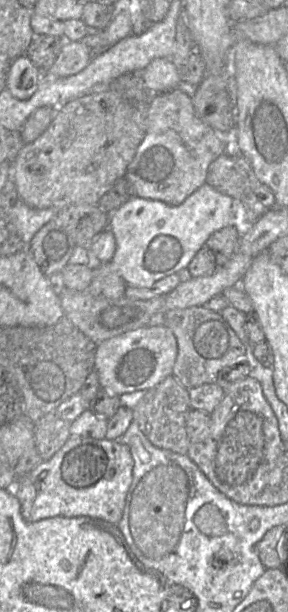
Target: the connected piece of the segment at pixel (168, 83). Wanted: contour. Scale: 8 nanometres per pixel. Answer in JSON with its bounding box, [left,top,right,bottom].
[141,58,181,93]

